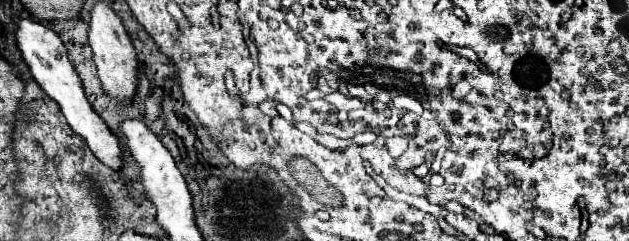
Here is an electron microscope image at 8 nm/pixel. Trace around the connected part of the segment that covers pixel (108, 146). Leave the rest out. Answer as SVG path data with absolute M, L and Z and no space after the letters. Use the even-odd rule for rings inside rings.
M20 20L18 22L18 32L16 32L16 38L18 38L18 48L22 52L22 58L24 62L28 64L34 80L40 84L40 88L52 98L58 102L62 114L66 116L70 128L80 134L86 144L90 146L90 150L94 152L94 156L110 166L112 170L122 170L124 162L122 162L122 148L120 148L120 140L116 138L116 134L110 132L110 128L106 126L106 122L94 112L92 104L88 102L86 94L84 94L84 88L82 88L82 80L78 78L76 70L74 70L74 64L70 62L68 58L68 50L64 46L64 42L60 40L60 36L38 24L38 22L32 22L32 20Z

